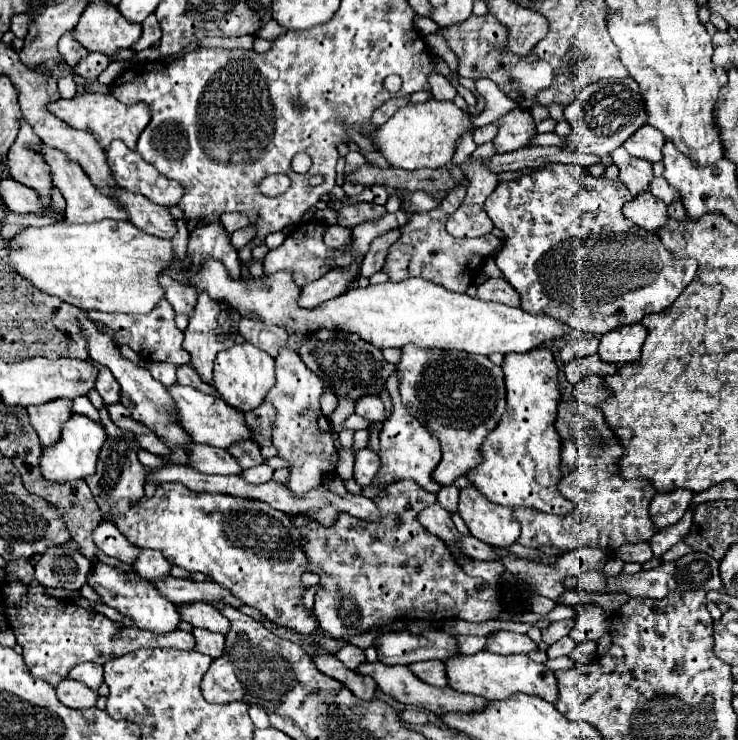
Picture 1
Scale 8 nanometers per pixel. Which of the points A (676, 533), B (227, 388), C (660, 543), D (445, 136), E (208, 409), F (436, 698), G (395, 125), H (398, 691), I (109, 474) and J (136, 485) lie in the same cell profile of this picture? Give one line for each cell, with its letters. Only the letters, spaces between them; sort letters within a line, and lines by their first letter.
A C
B
D G
E
F H
I J

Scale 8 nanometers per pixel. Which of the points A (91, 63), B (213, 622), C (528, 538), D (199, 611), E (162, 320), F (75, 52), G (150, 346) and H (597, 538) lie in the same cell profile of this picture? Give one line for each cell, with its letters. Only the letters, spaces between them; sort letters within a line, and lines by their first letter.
A
B D
C H
E G
F

